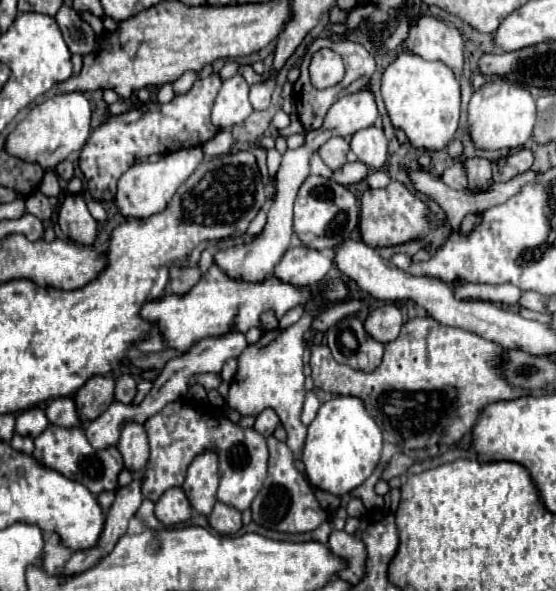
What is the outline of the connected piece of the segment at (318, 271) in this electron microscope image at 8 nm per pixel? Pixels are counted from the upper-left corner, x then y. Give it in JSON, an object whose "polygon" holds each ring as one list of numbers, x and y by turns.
{"polygon":[[304,245,288,249,276,265,274,277,290,285,318,285,332,269,332,257,324,251,308,249]]}

